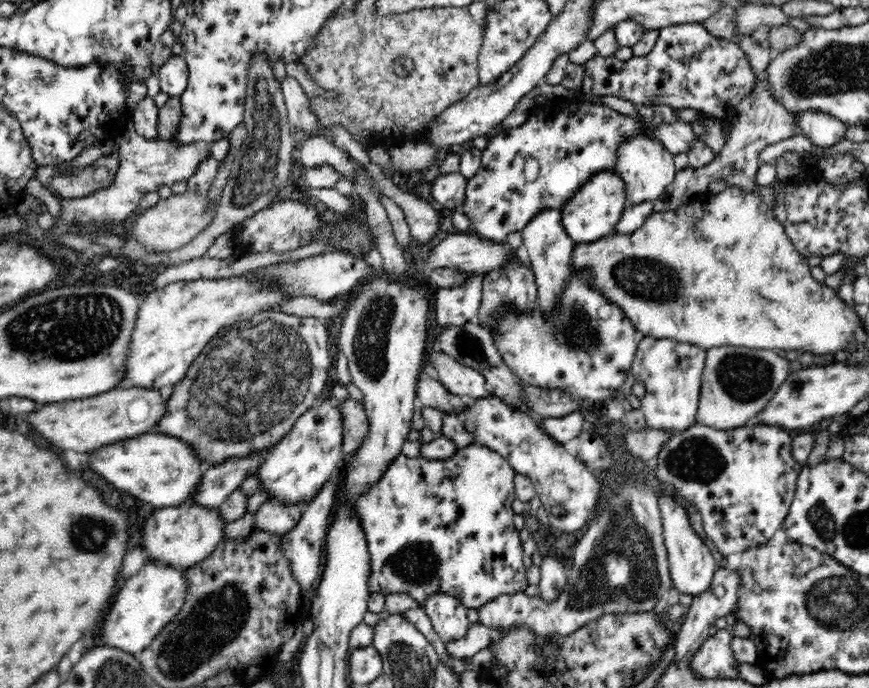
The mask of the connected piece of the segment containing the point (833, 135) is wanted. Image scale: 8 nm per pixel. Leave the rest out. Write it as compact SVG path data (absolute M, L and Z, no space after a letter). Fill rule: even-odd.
M808 111L795 115L798 115L799 130L818 147L832 147L846 139L845 132L849 125L835 116Z

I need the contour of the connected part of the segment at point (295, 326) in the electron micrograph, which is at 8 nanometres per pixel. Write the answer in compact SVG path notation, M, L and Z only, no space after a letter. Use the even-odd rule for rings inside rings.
M262 310L248 320L224 326L192 360L186 376L174 384L166 400L166 412L152 426L151 432L182 439L194 449L205 468L221 465L228 459L262 454L278 444L298 418L312 408L327 380L333 376L334 357L330 356L326 321L322 317L300 317L277 310Z

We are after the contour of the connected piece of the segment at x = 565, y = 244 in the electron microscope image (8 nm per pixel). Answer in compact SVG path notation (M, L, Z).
M544 208L530 218L521 230L524 248L528 252L532 270L538 286L538 304L544 312L554 310L558 296L570 276L572 246L575 242L568 236L561 223L561 212L558 208Z

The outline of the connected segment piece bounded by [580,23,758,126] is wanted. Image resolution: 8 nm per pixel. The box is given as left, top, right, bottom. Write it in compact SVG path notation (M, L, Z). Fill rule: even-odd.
M685 23L660 29L658 41L647 56L617 54L588 61L580 91L597 97L618 96L638 107L665 104L678 110L692 108L720 118L723 126L723 112L736 108L754 92L756 84L758 75L736 43L712 36L698 23Z

